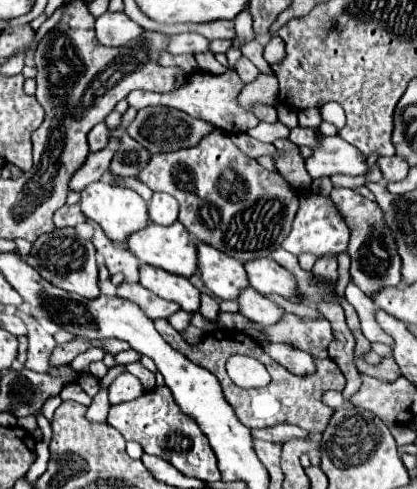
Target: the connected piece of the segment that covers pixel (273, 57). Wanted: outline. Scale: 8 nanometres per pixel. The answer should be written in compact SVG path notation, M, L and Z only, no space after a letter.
M272 36L270 42L264 46L264 60L268 64L276 64L282 58L284 58L284 44L282 44L282 40L278 36Z

